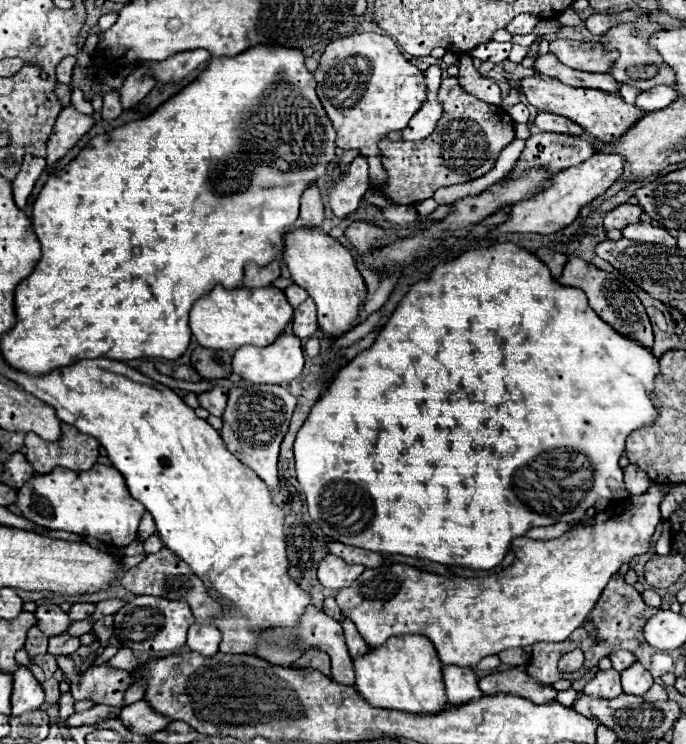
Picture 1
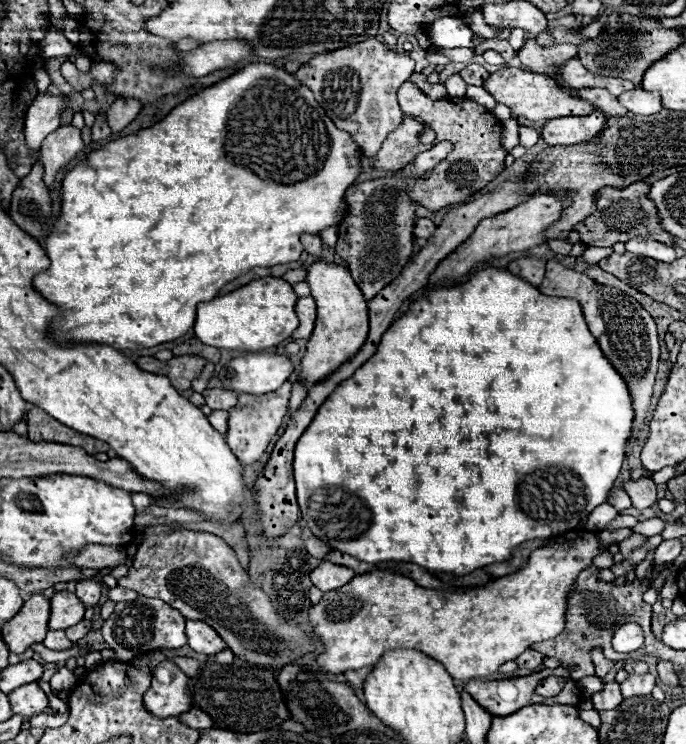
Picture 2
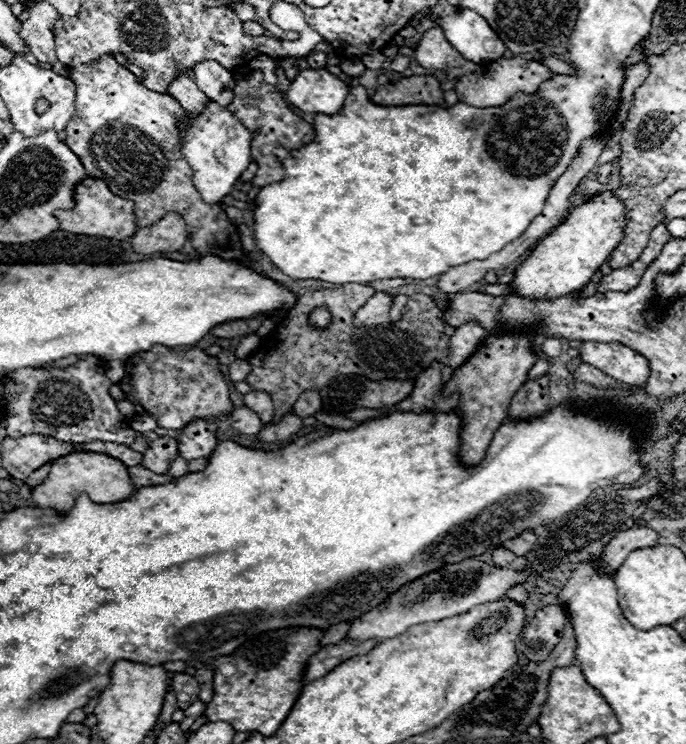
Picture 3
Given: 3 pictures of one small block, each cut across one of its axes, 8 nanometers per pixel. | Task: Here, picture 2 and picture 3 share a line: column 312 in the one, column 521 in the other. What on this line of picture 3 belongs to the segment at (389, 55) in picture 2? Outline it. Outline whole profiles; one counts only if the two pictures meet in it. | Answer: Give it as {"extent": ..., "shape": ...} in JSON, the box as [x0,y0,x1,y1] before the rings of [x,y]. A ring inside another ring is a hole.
{"extent":[456,58,552,108],"shape":[[[500,58],[494,60],[490,64],[486,64],[482,70],[478,72],[470,72],[464,74],[456,86],[456,94],[458,94],[458,102],[468,104],[468,106],[476,106],[476,108],[492,108],[492,106],[502,106],[506,104],[516,92],[524,92],[524,94],[536,94],[540,84],[544,80],[552,78],[552,70],[540,62],[534,60],[522,60],[522,58]]]}

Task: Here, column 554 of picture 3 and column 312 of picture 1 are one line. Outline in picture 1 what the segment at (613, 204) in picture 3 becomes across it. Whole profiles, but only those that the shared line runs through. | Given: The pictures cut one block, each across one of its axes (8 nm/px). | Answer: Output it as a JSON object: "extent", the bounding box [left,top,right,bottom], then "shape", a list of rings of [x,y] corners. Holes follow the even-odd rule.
{"extent":[284,228,366,338],"shape":[[[296,228],[284,236],[284,254],[294,284],[302,286],[318,306],[318,324],[324,334],[336,338],[358,324],[358,310],[366,300],[364,280],[350,256],[338,240],[328,236],[322,228]]]}

